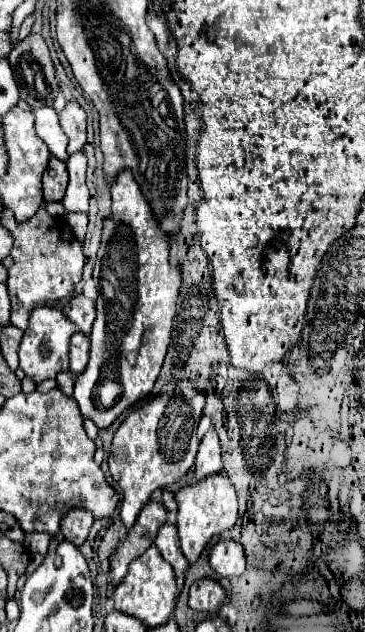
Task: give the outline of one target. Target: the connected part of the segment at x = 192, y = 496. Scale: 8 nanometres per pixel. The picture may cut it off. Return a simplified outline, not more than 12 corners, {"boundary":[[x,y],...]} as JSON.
{"boundary":[[224,472],[174,492],[188,562],[238,518]]}

